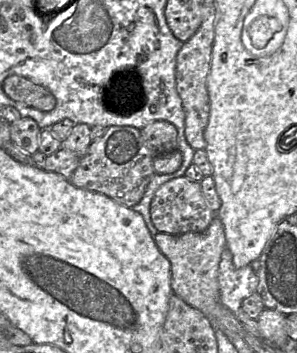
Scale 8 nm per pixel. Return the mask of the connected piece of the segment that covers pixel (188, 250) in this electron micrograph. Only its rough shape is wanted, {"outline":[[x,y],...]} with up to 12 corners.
{"outline":[[214,217],[201,233],[158,232],[173,294],[206,316],[226,248]]}

